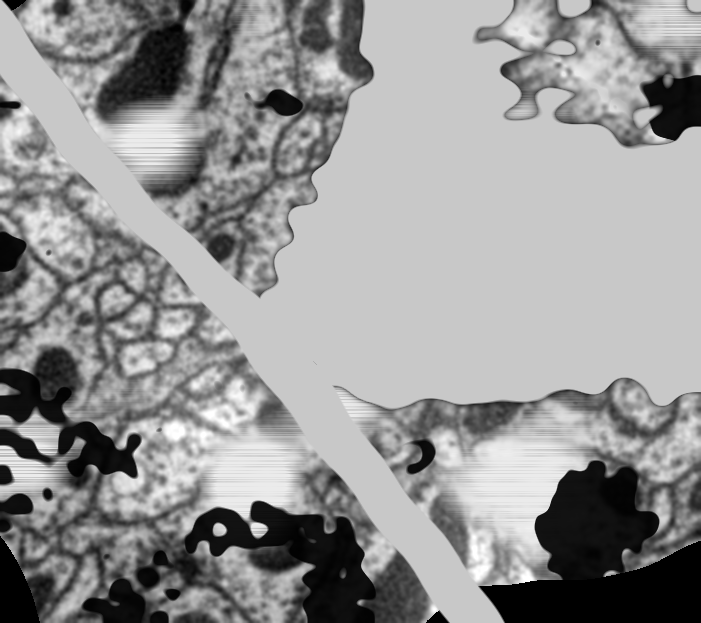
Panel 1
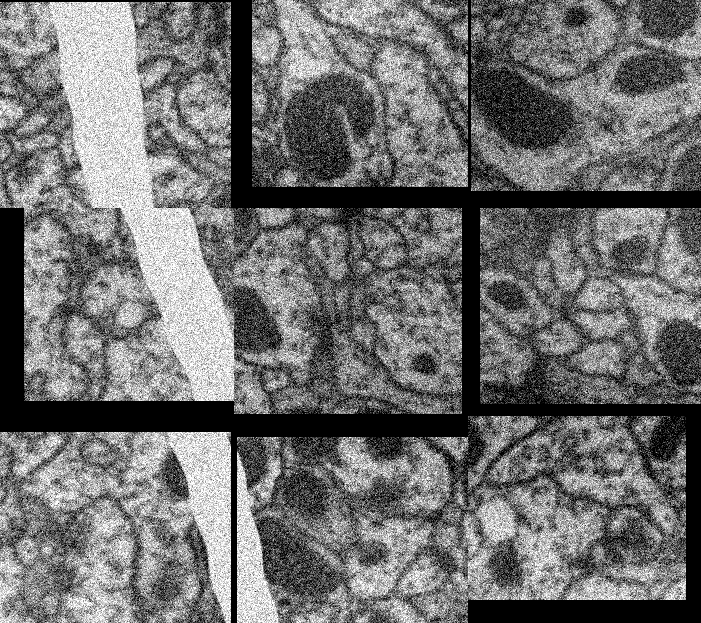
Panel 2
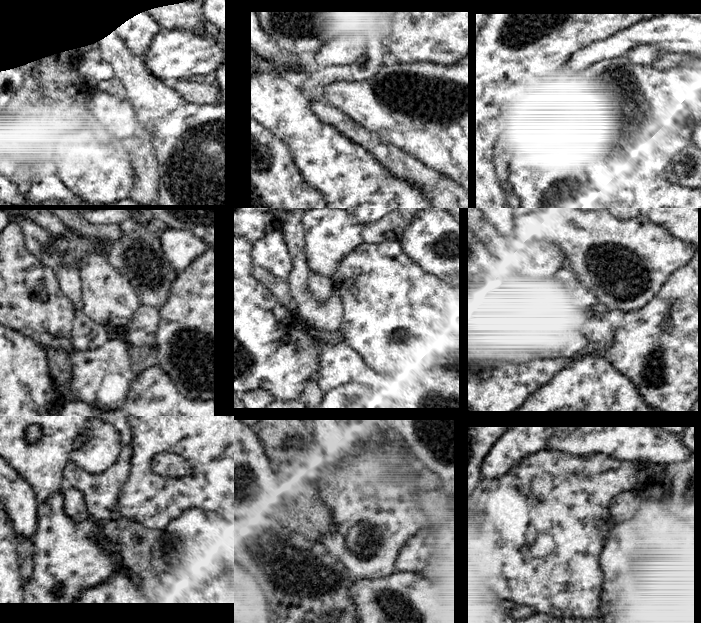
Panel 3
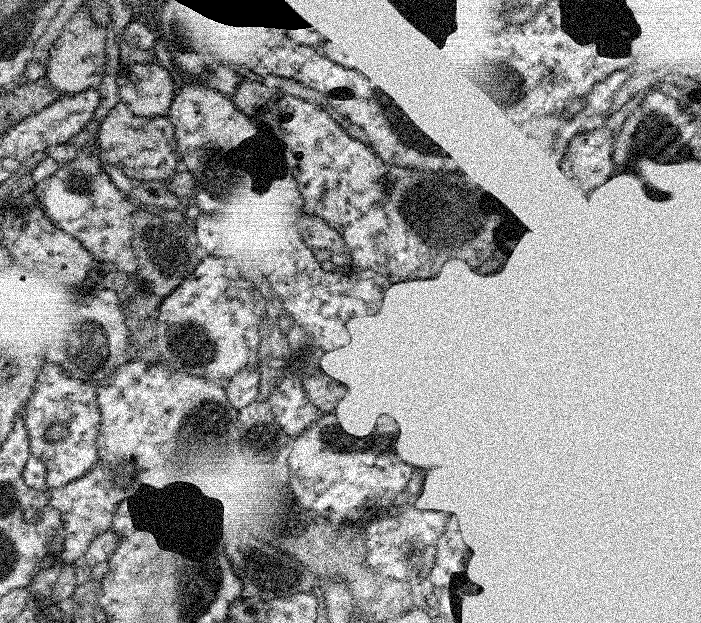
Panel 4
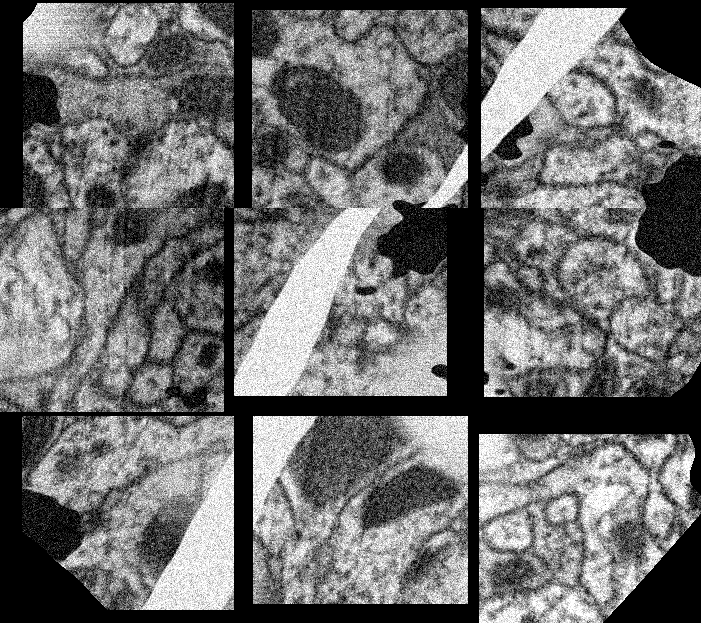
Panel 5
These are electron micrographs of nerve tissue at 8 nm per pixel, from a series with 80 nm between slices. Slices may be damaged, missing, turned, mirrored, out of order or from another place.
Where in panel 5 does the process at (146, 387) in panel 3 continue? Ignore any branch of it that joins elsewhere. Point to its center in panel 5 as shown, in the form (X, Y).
(337, 98)

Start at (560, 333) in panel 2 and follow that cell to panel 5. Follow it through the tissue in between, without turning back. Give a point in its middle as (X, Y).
(168, 331)

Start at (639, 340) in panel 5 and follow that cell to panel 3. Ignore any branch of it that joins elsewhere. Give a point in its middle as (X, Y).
(117, 117)

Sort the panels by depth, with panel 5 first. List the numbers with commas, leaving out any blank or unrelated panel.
5, 4, 1, 2, 3

